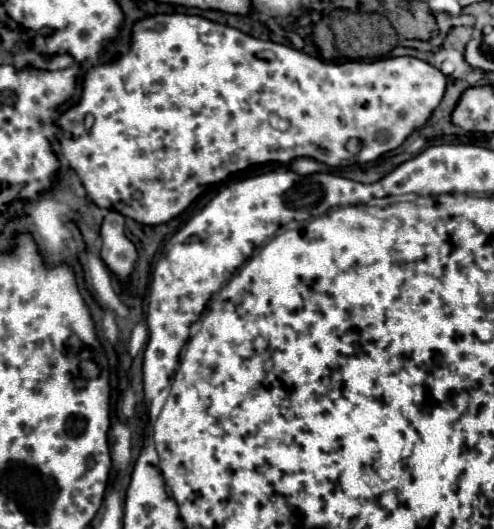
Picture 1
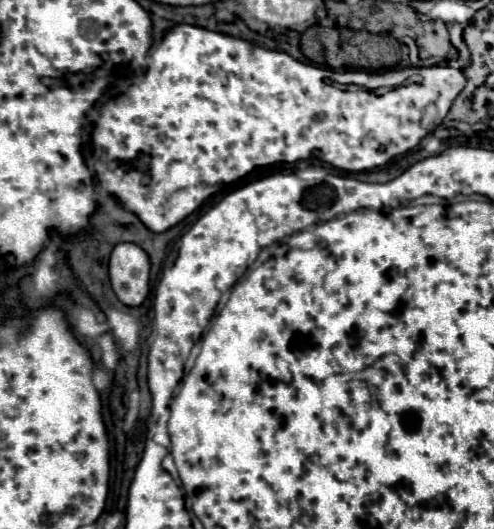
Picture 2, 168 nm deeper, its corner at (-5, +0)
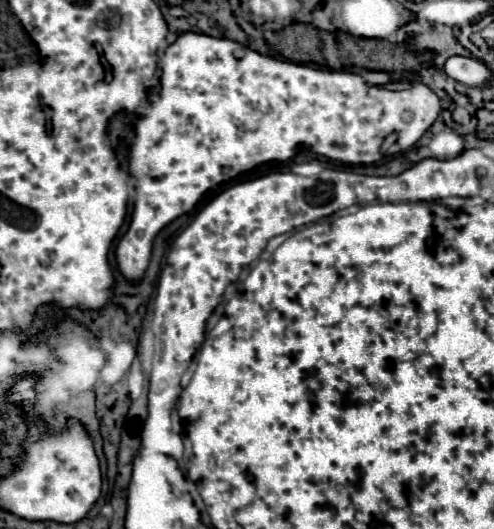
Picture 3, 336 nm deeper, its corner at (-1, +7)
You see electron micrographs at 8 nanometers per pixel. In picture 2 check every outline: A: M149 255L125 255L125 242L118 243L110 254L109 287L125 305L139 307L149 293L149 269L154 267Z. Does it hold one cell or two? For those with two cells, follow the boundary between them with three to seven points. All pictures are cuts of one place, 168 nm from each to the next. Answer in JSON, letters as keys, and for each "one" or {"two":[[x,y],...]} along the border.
{"A":"one"}

